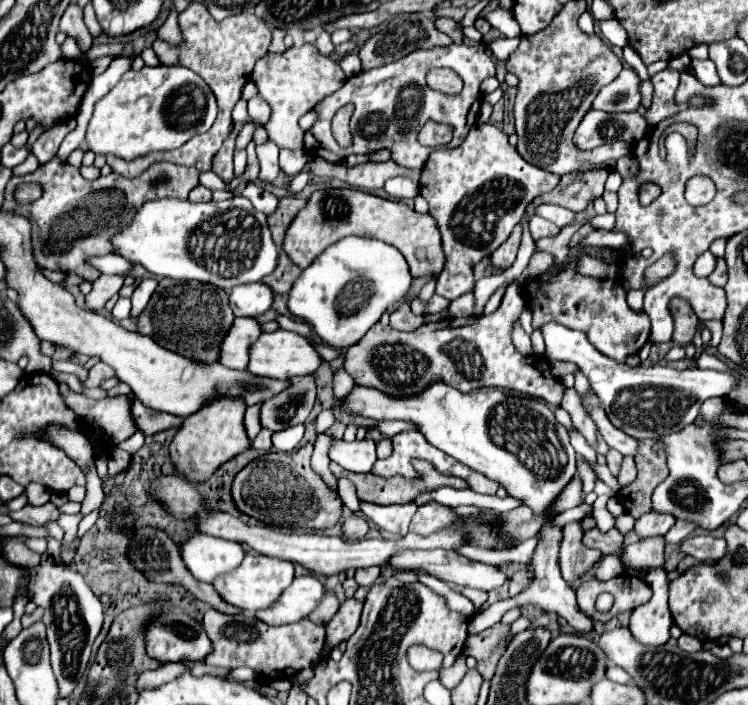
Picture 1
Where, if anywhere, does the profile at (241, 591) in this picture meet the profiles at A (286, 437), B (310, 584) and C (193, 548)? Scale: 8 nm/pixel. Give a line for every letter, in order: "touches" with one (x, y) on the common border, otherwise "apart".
A: apart
B: touches (278, 597)
C: touches (232, 569)

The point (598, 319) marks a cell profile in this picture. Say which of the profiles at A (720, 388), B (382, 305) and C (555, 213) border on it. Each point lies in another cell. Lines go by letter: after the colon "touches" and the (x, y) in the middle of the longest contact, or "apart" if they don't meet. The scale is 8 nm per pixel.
A: touches (587, 339)
B: apart
C: touches (568, 225)

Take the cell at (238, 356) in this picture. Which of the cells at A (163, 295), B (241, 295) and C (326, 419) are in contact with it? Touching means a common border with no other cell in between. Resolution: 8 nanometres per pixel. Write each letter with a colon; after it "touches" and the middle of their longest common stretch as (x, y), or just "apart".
A: touches (223, 339)
B: touches (244, 316)
C: apart

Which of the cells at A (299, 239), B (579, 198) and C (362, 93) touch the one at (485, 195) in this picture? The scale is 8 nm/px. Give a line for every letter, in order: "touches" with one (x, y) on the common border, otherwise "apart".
A: touches (441, 240)
B: touches (541, 194)
C: touches (462, 141)

